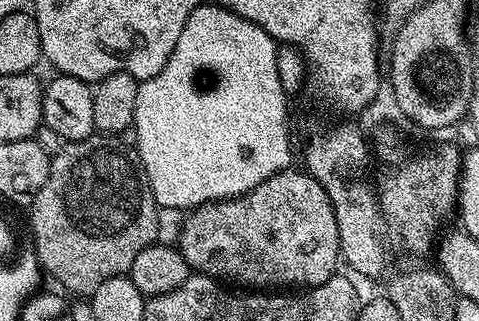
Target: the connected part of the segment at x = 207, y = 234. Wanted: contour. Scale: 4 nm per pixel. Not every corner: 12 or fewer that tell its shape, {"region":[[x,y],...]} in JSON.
{"region":[[289,167],[185,217],[189,270],[260,291],[337,276],[330,195]]}

